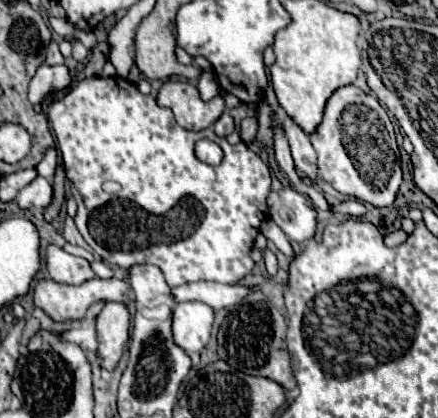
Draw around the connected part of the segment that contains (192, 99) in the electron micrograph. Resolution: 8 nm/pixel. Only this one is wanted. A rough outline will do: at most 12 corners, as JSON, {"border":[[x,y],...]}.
{"border":[[165,82],[159,106],[177,124],[205,130],[225,110],[223,92],[205,102],[193,82]]}

